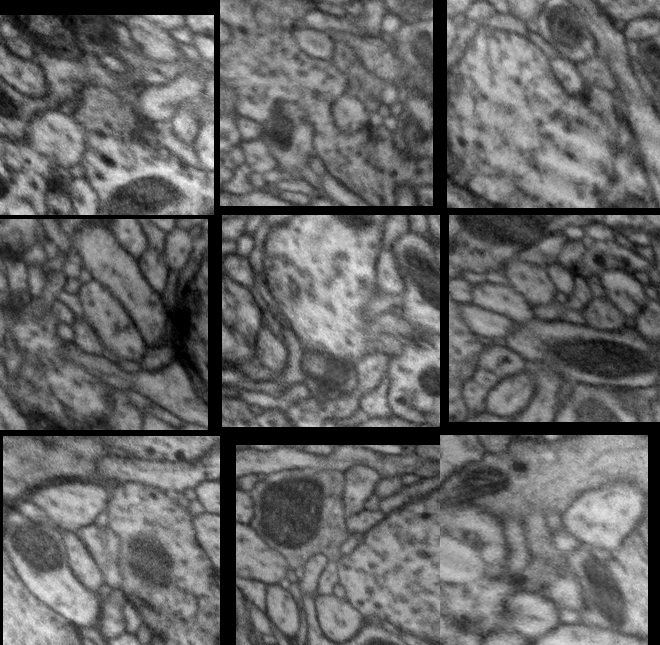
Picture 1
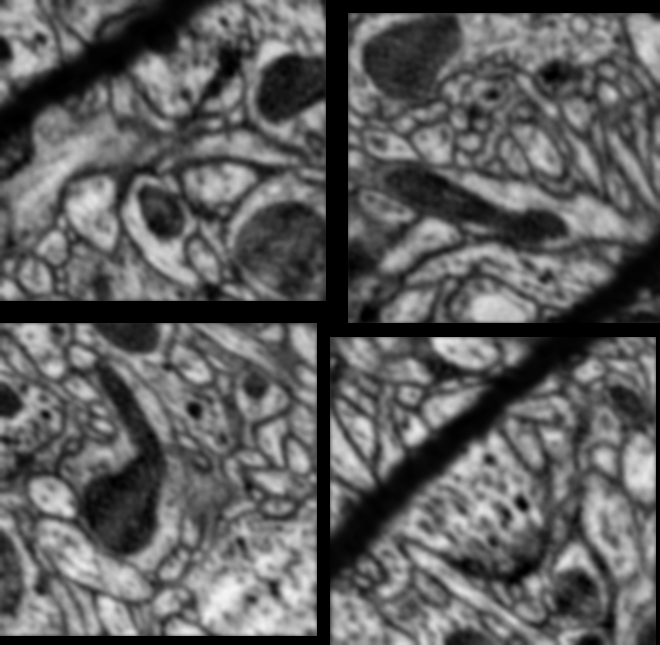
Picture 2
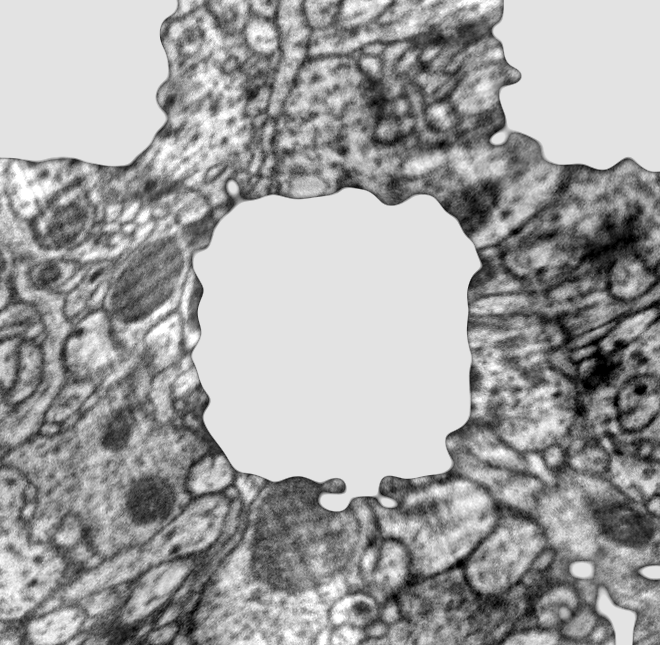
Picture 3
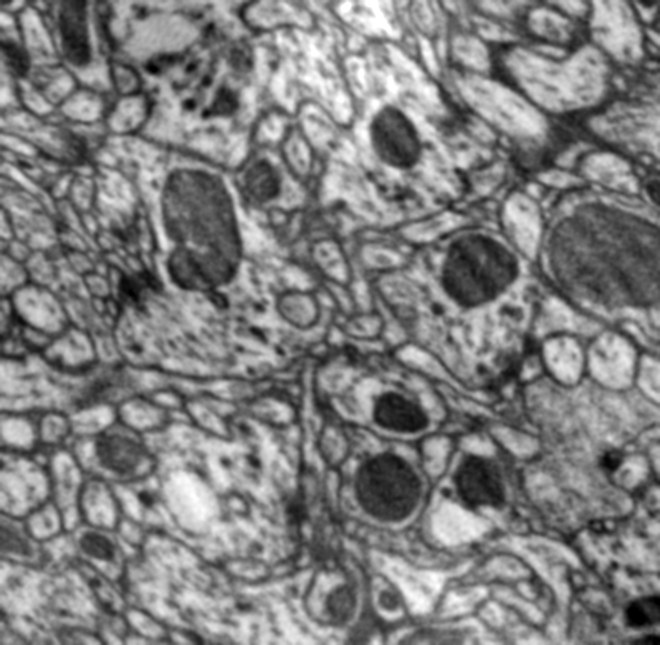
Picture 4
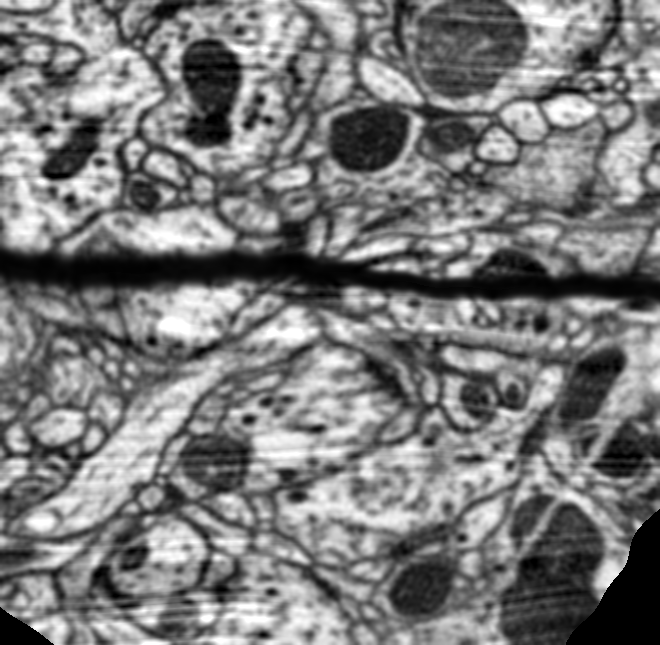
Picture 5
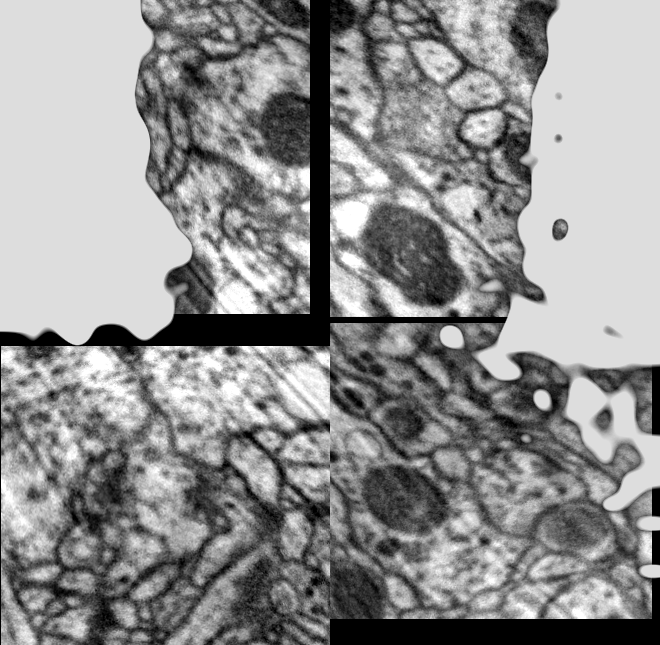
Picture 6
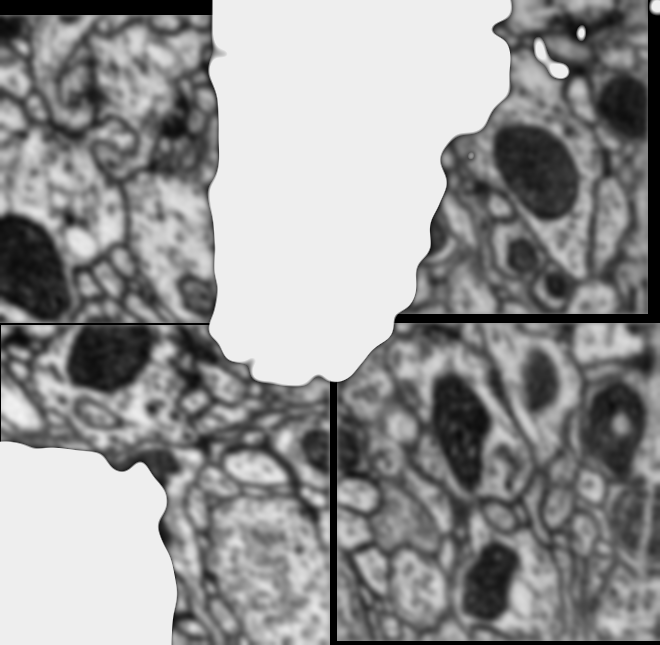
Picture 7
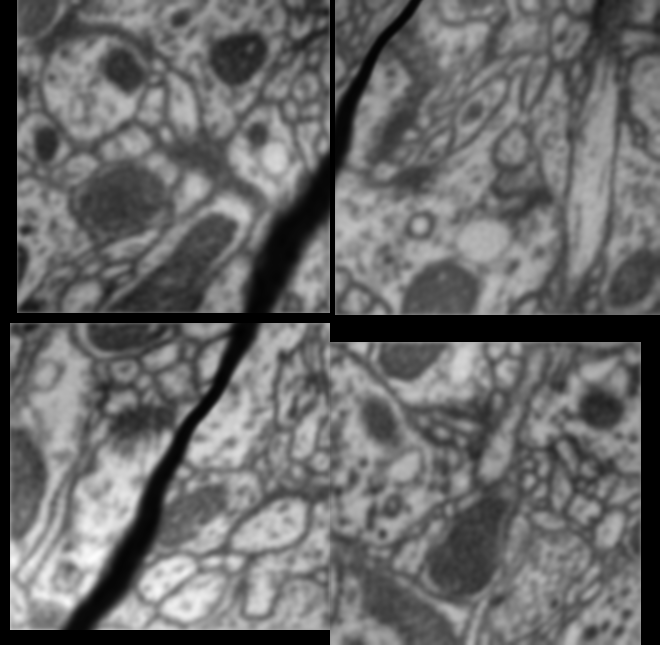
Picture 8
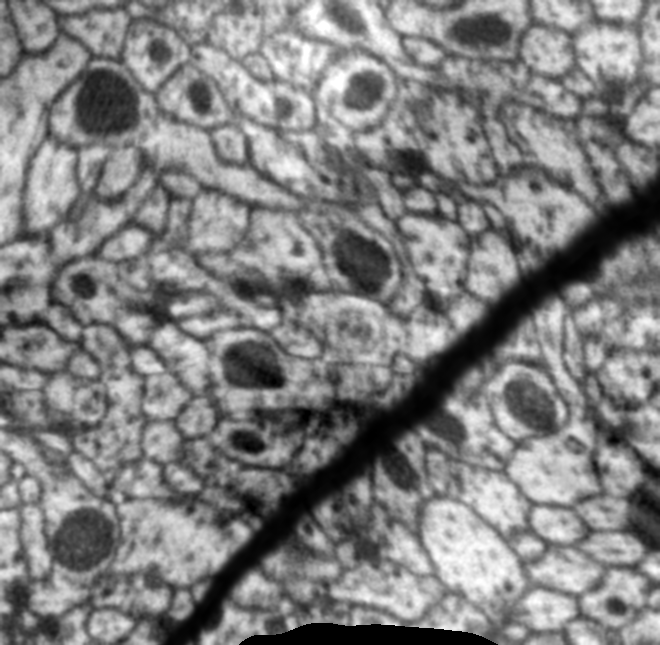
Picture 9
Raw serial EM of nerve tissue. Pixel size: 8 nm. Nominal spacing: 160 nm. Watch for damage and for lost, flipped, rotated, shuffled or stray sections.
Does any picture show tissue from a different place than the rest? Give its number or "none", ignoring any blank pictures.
9

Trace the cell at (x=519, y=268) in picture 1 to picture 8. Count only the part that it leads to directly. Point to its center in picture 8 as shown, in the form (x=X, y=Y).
(x=511, y=150)

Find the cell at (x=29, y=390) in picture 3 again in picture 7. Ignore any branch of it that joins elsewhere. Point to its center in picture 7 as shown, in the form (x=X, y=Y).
(x=559, y=504)

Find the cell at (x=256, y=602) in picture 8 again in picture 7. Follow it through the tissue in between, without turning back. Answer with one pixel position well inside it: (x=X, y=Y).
(x=212, y=480)

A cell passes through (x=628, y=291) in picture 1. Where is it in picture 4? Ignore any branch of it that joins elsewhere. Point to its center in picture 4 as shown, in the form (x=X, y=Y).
(x=115, y=209)

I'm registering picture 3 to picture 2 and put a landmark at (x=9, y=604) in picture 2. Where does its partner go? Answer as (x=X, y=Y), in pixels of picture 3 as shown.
(x=276, y=568)

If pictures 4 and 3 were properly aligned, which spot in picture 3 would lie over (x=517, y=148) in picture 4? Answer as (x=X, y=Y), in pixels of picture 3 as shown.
(x=435, y=495)

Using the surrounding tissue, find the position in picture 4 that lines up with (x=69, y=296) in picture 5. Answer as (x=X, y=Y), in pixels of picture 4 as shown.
(x=100, y=255)

